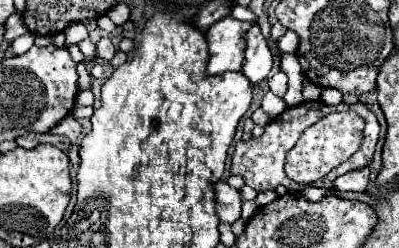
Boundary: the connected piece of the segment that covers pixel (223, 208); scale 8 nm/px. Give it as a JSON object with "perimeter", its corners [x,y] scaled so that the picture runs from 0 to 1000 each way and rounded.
{"perimeter":[[[546,730],[536,746],[541,762],[541,859],[556,899],[586,899],[602,883],[602,827],[607,827],[607,786],[596,762],[576,754],[561,730]]]}

